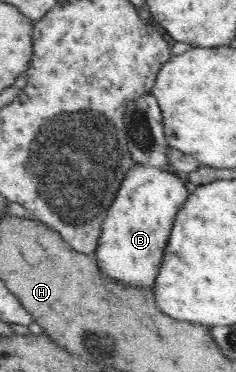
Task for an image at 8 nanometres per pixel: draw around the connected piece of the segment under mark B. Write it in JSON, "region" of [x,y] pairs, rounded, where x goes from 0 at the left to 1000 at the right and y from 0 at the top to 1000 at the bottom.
{"region":[[[564,444],[513,489],[419,626],[398,685],[428,731],[530,769],[644,777],[691,707],[729,605],[797,524],[750,465],[661,446]]]}

